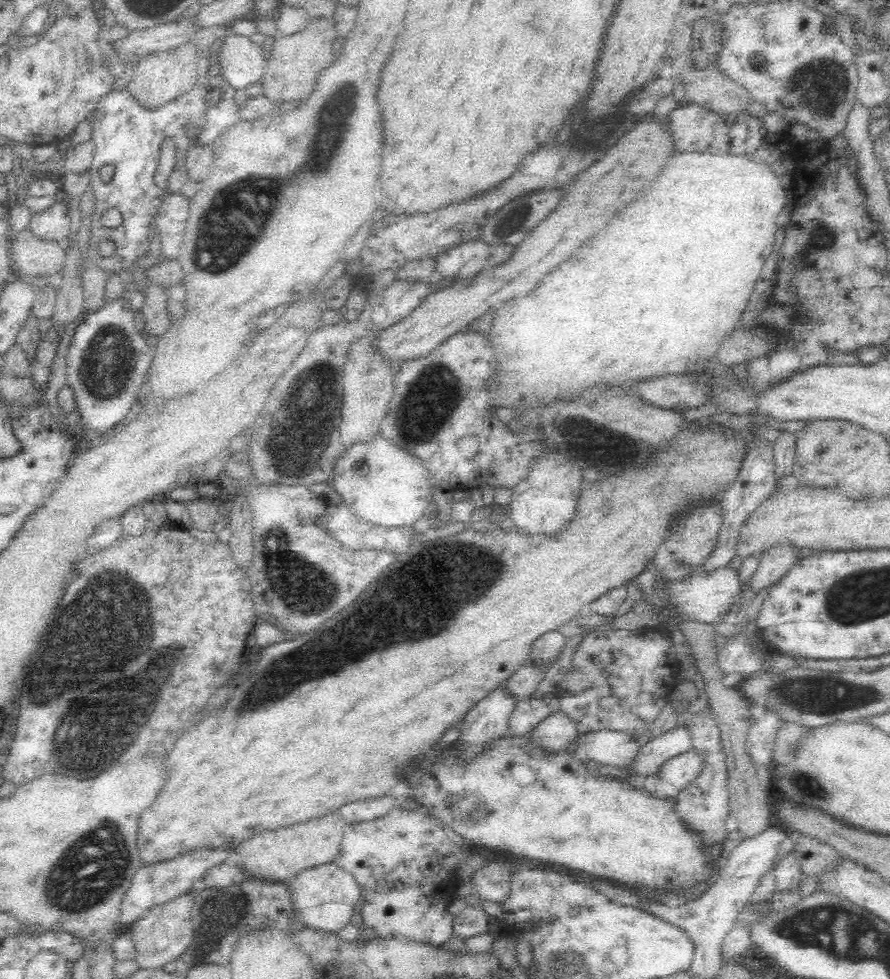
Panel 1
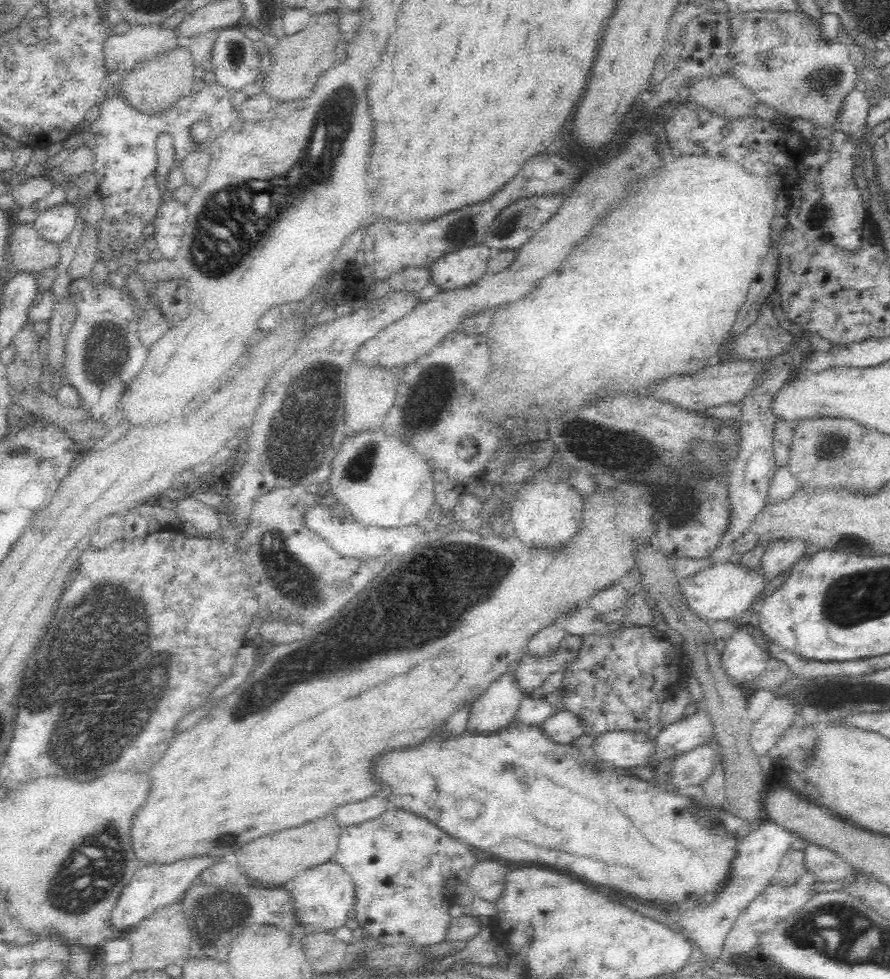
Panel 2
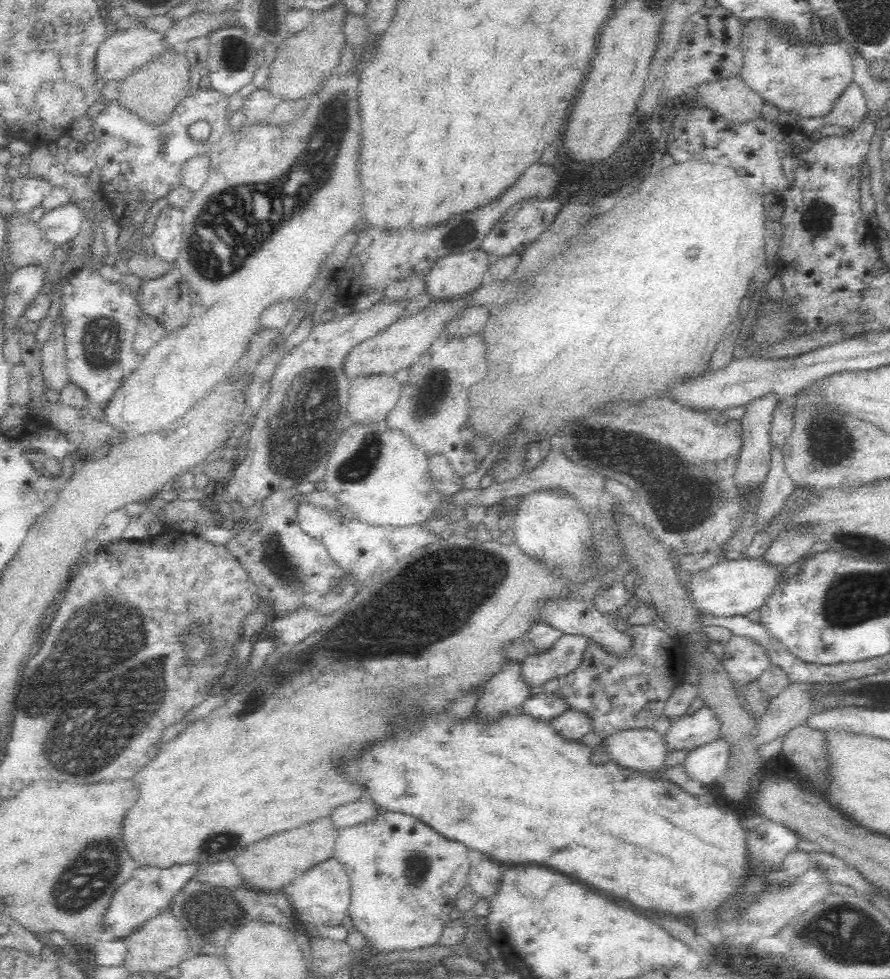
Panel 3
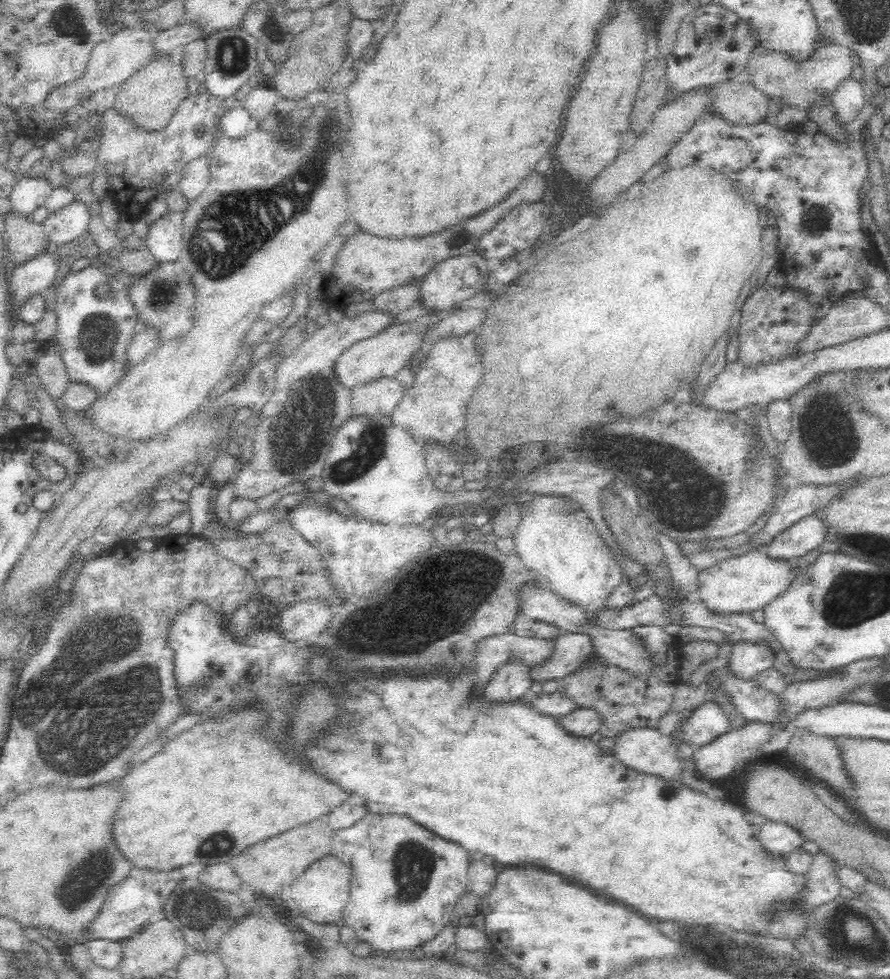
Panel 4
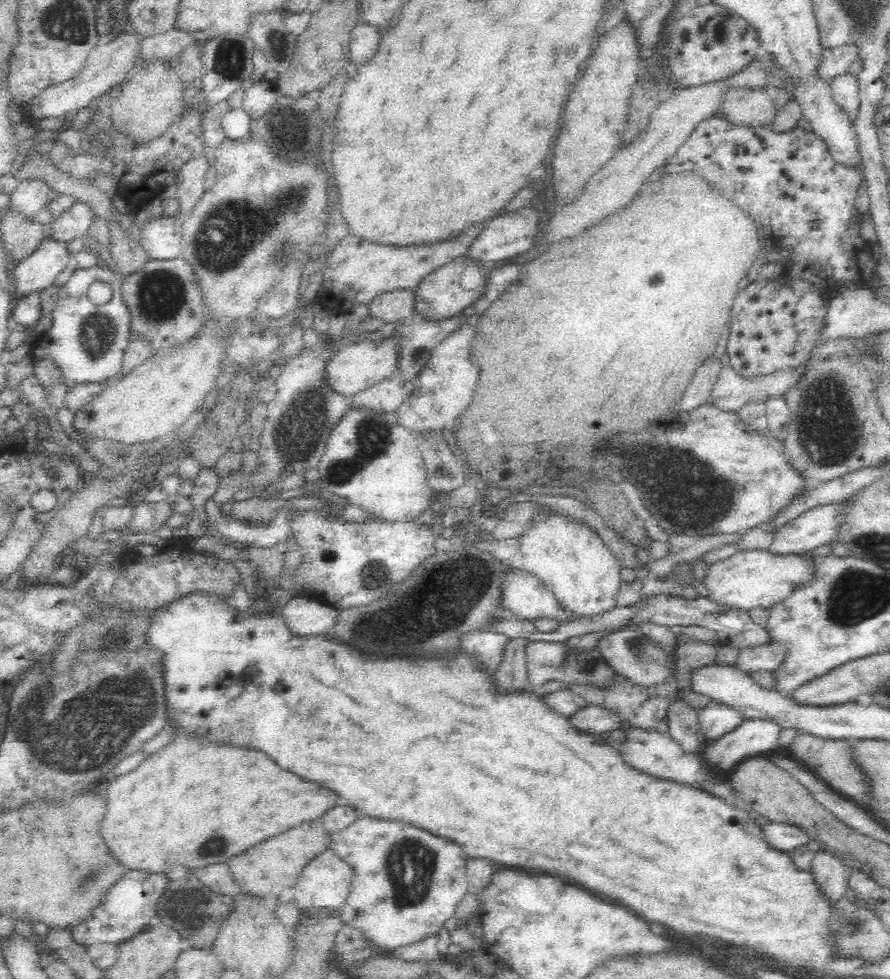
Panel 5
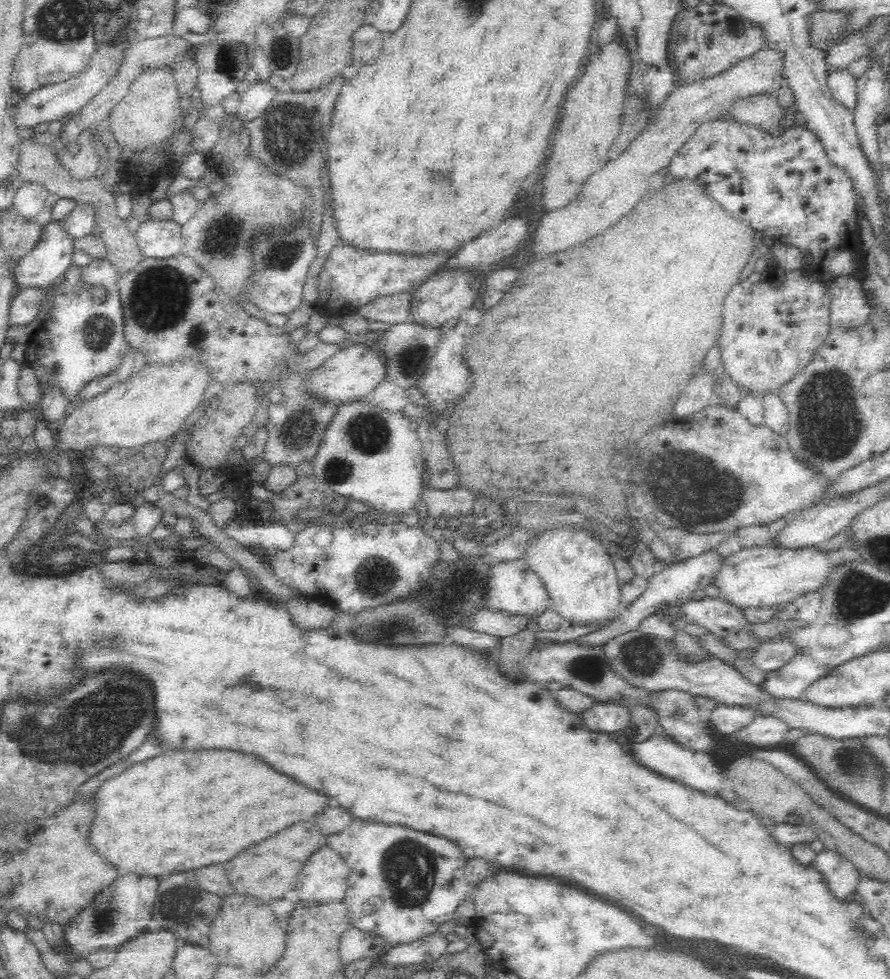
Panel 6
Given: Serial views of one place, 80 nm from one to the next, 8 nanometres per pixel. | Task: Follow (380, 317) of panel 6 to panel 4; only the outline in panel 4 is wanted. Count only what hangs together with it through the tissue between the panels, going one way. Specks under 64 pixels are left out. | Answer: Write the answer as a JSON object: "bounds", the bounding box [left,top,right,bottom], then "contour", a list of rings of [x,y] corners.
{"bounds":[374,280,420,313],"contour":[[[420,280],[396,284],[393,288],[377,294],[374,298],[374,307],[392,311],[392,313],[406,311],[416,300],[420,299],[420,287]]]}

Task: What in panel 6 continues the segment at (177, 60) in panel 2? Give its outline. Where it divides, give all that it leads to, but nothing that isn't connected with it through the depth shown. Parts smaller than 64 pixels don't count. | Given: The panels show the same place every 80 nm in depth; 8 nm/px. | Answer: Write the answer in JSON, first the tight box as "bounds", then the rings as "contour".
{"bounds":[105,65,182,152],"contour":[[[166,65],[143,69],[132,80],[127,96],[110,110],[105,125],[113,131],[115,139],[121,146],[121,152],[142,150],[148,144],[156,144],[170,136],[182,110],[180,105],[182,95],[178,92],[175,74],[176,72]]]}

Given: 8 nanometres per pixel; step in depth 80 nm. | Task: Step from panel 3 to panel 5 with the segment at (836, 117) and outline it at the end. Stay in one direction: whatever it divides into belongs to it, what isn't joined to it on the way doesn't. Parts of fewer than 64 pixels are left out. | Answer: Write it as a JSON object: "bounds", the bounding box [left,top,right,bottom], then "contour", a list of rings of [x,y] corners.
{"bounds":[830,72,862,122],"contour":[[[848,72],[834,79],[830,87],[832,99],[842,109],[842,113],[846,113],[846,117],[854,122],[862,103],[857,76]]]}

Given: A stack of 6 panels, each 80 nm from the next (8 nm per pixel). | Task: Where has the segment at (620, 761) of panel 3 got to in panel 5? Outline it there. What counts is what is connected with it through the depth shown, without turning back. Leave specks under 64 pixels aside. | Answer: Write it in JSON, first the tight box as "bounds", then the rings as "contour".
{"bounds":[618,728,718,788],"contour":[[[626,728],[624,740],[618,748],[618,756],[631,768],[658,779],[688,784],[696,788],[704,781],[718,782],[705,770],[698,754],[684,753],[680,745],[669,734],[661,733],[657,729]]]}

